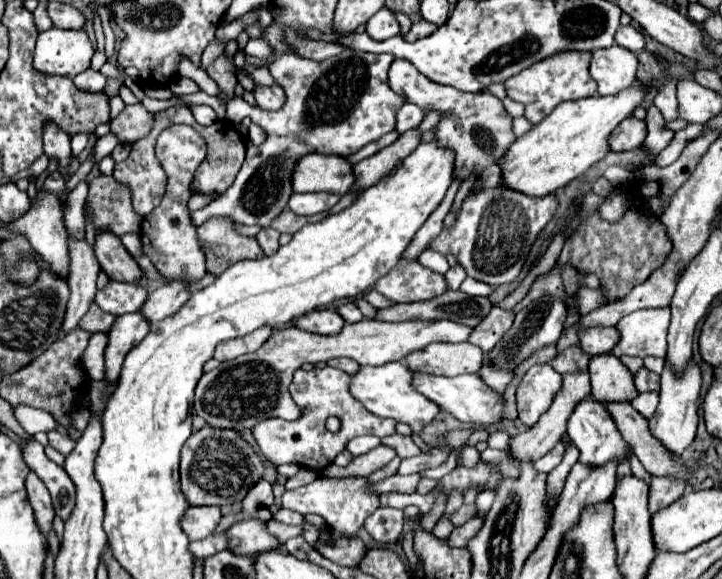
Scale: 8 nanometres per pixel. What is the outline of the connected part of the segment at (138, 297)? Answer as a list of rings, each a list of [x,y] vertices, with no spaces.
[[[109,281],[101,291],[97,291],[95,303],[111,315],[135,313],[147,301],[147,289],[137,283]]]

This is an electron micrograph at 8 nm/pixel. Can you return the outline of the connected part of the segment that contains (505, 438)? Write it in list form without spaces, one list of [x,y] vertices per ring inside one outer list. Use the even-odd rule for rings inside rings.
[[[499,427],[499,429],[495,429],[493,433],[491,433],[491,437],[489,437],[489,447],[493,447],[493,449],[501,449],[501,451],[505,451],[507,447],[509,447],[509,433],[503,429],[503,427]]]

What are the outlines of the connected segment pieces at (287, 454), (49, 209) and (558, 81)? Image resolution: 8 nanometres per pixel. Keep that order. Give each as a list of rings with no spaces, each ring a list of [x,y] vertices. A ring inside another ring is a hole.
[[[315,367],[311,371],[295,371],[293,381],[289,385],[289,393],[303,407],[303,417],[297,421],[259,421],[251,429],[261,455],[273,463],[273,465],[283,465],[283,463],[293,463],[305,469],[313,471],[323,471],[327,465],[335,461],[335,457],[347,447],[347,443],[353,437],[359,435],[377,435],[377,437],[387,437],[395,433],[395,423],[391,419],[375,417],[363,405],[349,393],[349,375],[341,369],[333,367]],[[327,417],[337,417],[341,421],[341,427],[337,433],[331,433],[325,427]]]
[[[39,189],[31,209],[23,217],[19,217],[17,221],[7,223],[5,229],[11,231],[11,233],[19,233],[21,237],[27,237],[27,241],[31,241],[31,247],[51,265],[51,271],[61,275],[61,277],[67,277],[67,273],[69,273],[67,233],[63,233],[63,229],[65,229],[65,225],[63,225],[63,209],[59,205],[59,199],[53,193],[47,193],[45,189]]]
[[[555,53],[555,57],[537,61],[535,65],[523,69],[523,73],[509,77],[509,81],[505,83],[507,95],[513,101],[519,101],[525,105],[525,117],[531,123],[539,123],[559,103],[571,101],[571,99],[587,99],[595,95],[597,85],[595,85],[595,79],[589,75],[589,61],[591,61],[591,53]]]

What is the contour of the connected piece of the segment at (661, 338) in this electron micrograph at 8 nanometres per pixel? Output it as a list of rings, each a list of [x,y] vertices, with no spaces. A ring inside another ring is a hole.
[[[643,309],[629,313],[619,319],[619,325],[615,329],[619,331],[619,343],[615,345],[615,351],[611,351],[615,357],[621,355],[635,355],[635,357],[665,357],[667,353],[667,327],[669,327],[669,309]]]

